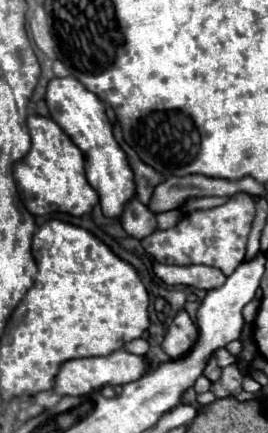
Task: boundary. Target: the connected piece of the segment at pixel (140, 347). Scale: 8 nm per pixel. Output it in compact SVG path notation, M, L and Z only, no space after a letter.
M134 339L134 341L130 341L124 349L128 351L128 353L136 353L136 355L144 355L144 353L148 353L148 341L146 339Z

